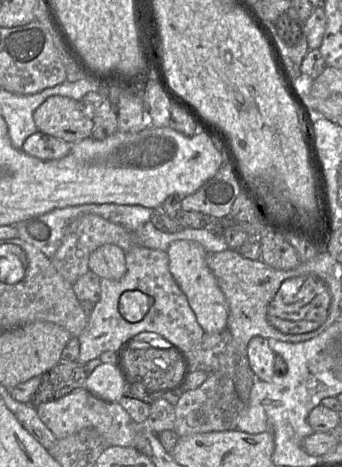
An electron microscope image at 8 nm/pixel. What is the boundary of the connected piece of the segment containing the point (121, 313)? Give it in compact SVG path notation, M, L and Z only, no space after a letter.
M135 246L125 251L126 272L118 280L100 278L100 298L88 314L87 325L77 337L80 353L77 361L83 365L98 358L105 351L116 352L127 341L136 338L164 337L175 346L190 352L204 336L186 295L169 270L168 255L159 249Z

